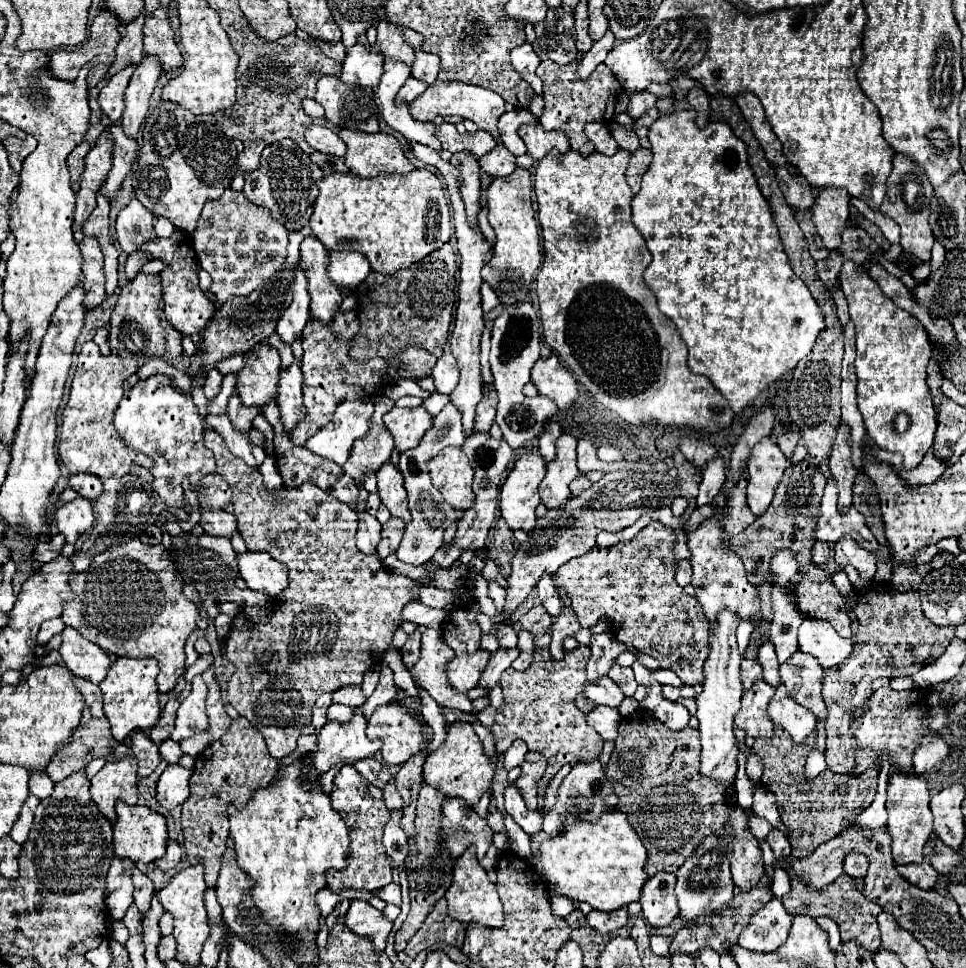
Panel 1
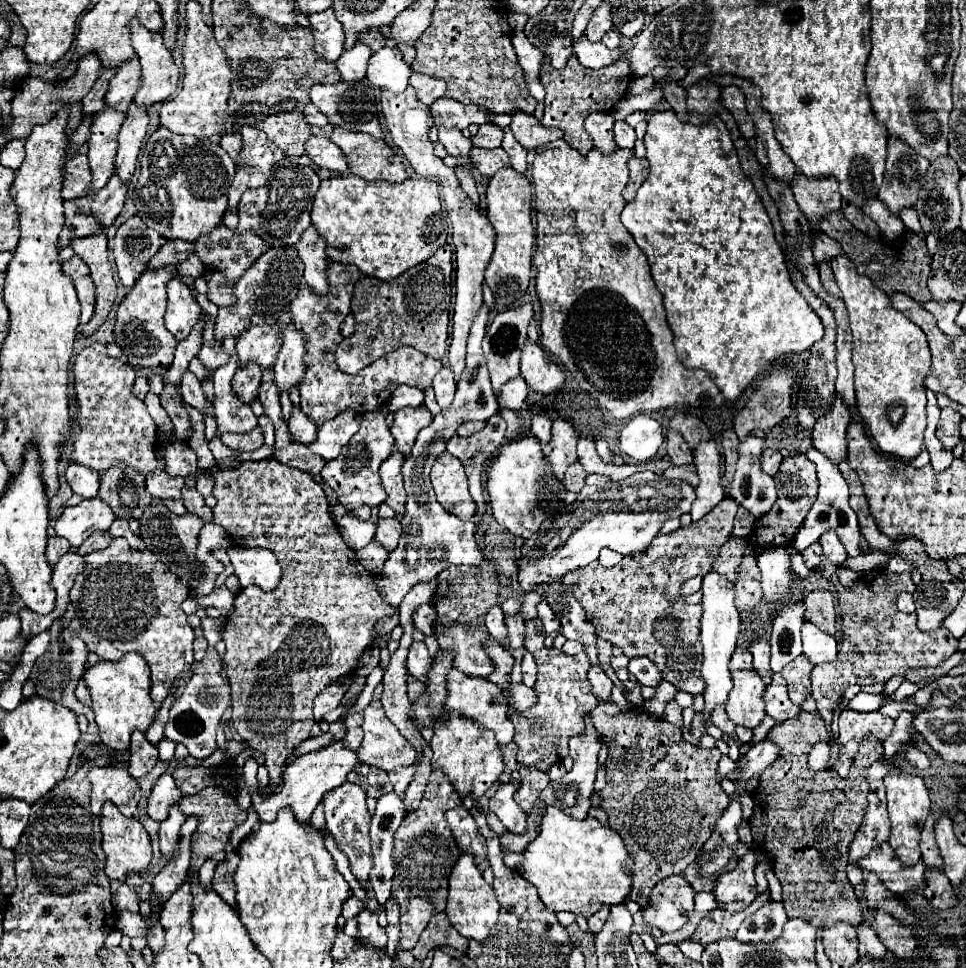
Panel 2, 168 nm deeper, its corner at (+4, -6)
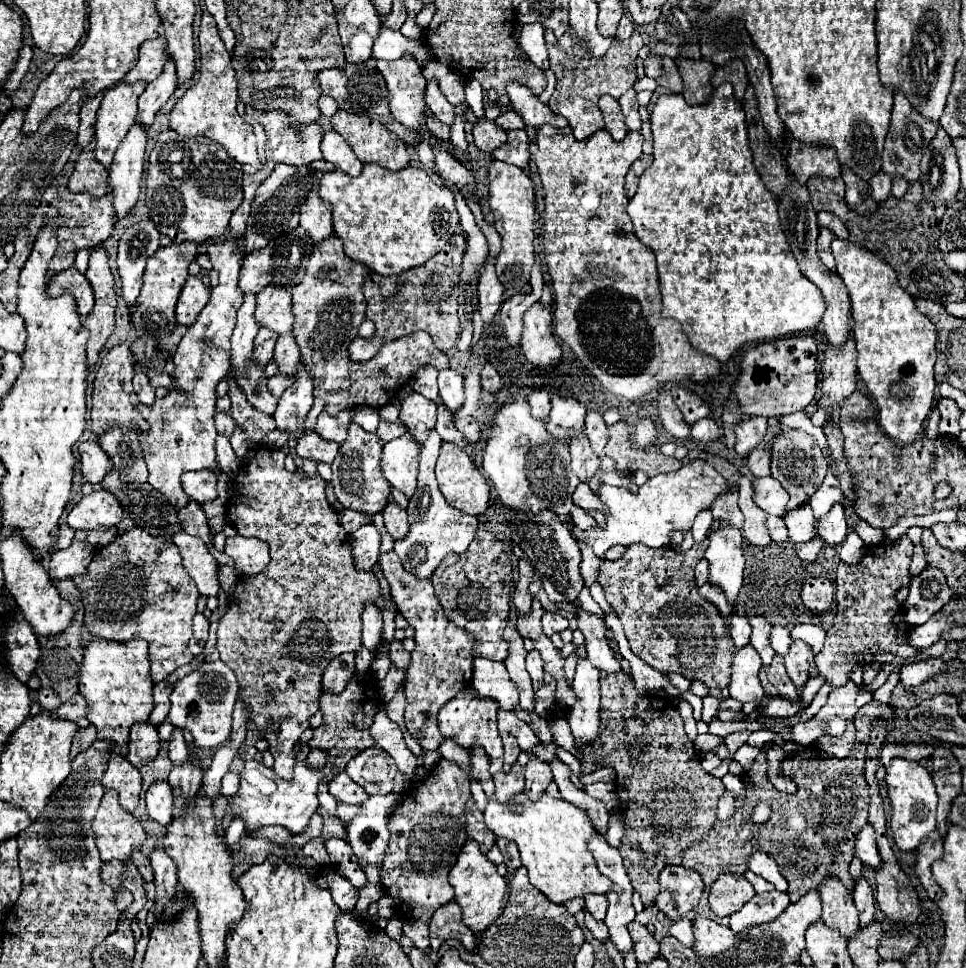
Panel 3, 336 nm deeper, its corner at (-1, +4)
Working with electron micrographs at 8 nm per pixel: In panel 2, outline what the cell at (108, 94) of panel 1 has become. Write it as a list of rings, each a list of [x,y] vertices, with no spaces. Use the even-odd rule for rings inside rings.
[[[134,57],[128,63],[124,63],[112,77],[106,93],[106,105],[126,111],[128,105],[134,101],[138,87],[140,87],[140,61],[138,57]]]

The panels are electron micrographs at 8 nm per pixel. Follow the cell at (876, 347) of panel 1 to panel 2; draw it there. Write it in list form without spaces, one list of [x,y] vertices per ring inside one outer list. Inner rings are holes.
[[[834,257],[830,267],[850,315],[850,329],[854,335],[852,361],[856,379],[856,405],[860,417],[884,453],[910,461],[920,453],[926,429],[924,379],[930,369],[926,335],[918,325],[896,311],[890,303],[890,297],[868,277],[860,275],[848,257]]]

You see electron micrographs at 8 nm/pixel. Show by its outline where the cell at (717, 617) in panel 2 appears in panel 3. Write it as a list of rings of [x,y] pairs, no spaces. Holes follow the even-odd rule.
[[[723,527],[721,531],[711,533],[705,559],[709,561],[709,583],[719,587],[729,605],[733,607],[739,589],[743,585],[743,551],[741,551],[741,533],[735,527]]]

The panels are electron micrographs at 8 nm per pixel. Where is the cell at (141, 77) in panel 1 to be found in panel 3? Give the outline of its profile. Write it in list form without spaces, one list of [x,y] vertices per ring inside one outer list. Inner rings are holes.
[[[135,123],[115,151],[113,165],[109,167],[109,185],[113,189],[117,219],[123,219],[137,203],[141,173],[145,165],[145,145],[147,129]]]

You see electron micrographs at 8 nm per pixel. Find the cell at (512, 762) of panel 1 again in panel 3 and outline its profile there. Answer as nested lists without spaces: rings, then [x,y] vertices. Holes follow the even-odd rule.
[[[501,733],[501,739],[503,739],[503,747],[505,747],[505,757],[503,757],[505,767],[503,769],[509,771],[513,767],[513,763],[517,761],[517,755],[521,753],[521,749],[517,745],[517,739],[511,733]]]

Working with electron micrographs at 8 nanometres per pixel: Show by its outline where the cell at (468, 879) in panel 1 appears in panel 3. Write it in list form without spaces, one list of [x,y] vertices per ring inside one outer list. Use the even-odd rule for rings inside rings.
[[[469,839],[463,847],[463,851],[457,857],[457,863],[453,865],[449,873],[449,883],[455,889],[455,901],[463,909],[463,921],[473,933],[481,933],[491,925],[499,915],[503,907],[503,895],[507,893],[507,881],[501,877],[495,869],[495,865],[479,851],[477,841]]]

